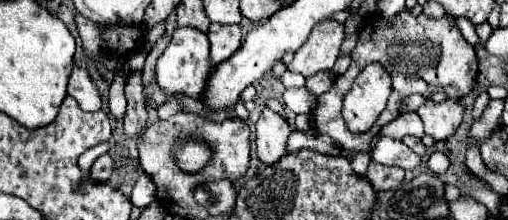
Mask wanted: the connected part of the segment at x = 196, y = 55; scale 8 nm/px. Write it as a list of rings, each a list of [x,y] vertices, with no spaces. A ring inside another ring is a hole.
[[[192,26],[176,28],[172,34],[172,40],[164,54],[158,58],[156,64],[156,78],[160,88],[164,88],[168,94],[190,94],[194,98],[200,98],[204,90],[204,82],[212,70],[212,64],[208,62],[208,38],[200,30]]]

